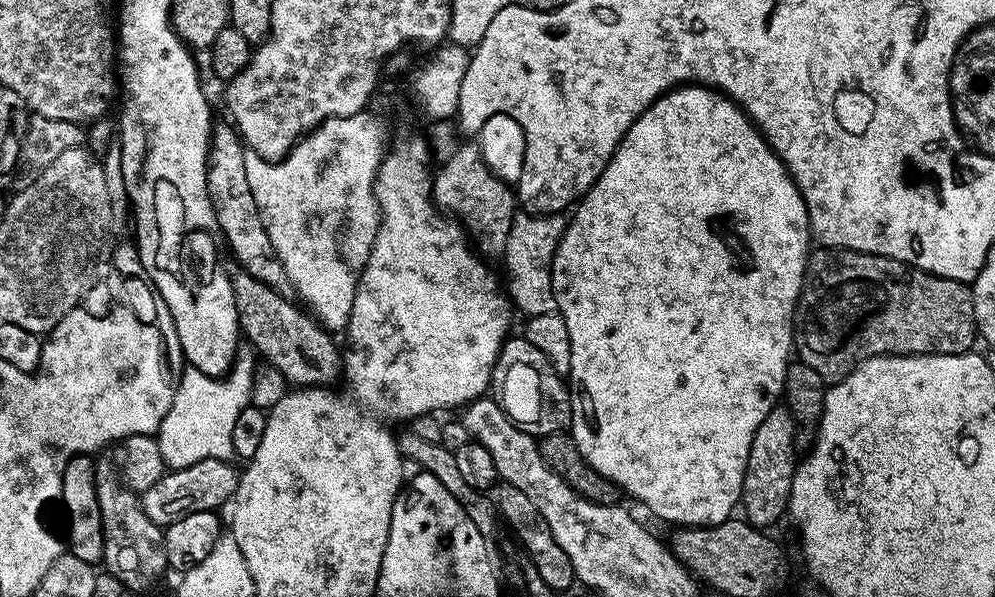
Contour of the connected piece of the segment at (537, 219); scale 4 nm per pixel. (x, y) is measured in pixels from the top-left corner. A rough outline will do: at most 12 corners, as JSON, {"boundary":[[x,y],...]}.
{"boundary":[[521,211],[502,253],[525,317],[557,311],[560,214]]}

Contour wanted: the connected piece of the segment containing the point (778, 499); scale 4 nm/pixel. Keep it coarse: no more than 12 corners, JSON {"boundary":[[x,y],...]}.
{"boundary":[[762,418],[740,491],[743,519],[764,530],[788,511],[797,424]]}

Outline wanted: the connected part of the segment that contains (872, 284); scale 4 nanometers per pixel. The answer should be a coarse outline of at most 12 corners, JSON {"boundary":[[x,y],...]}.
{"boundary":[[817,247],[794,348],[829,385],[871,356],[967,352],[965,281]]}

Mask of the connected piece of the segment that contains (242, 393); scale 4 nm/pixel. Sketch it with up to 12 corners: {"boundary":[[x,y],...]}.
{"boundary":[[185,367],[158,433],[169,469],[233,459],[230,434],[258,367]]}

